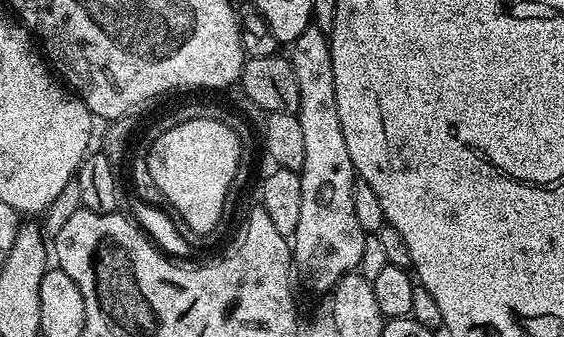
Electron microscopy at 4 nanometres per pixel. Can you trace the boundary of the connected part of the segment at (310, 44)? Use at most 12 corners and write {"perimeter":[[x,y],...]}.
{"perimeter":[[311,25],[288,58],[304,132],[292,263],[329,293],[361,264],[356,172],[330,41]]}

